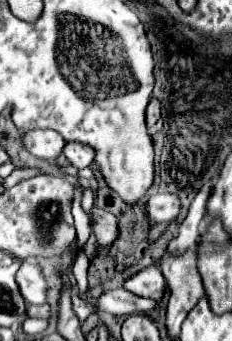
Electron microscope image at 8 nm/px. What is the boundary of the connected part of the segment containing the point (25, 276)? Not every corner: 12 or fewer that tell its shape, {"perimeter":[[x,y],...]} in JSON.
{"perimeter":[[22,261],[16,283],[26,303],[46,301],[46,281],[34,261]]}

